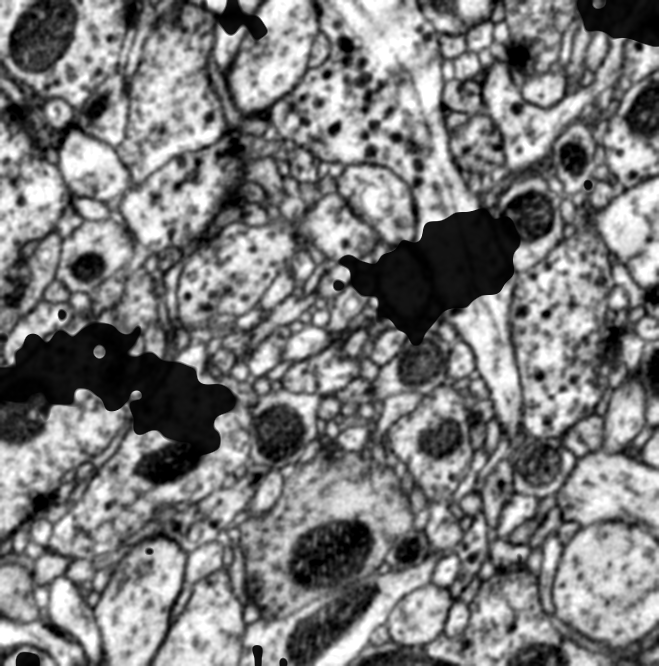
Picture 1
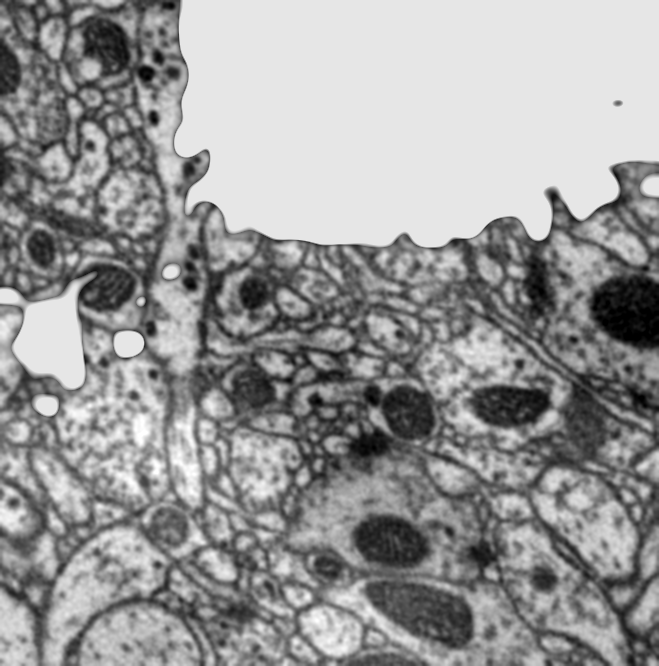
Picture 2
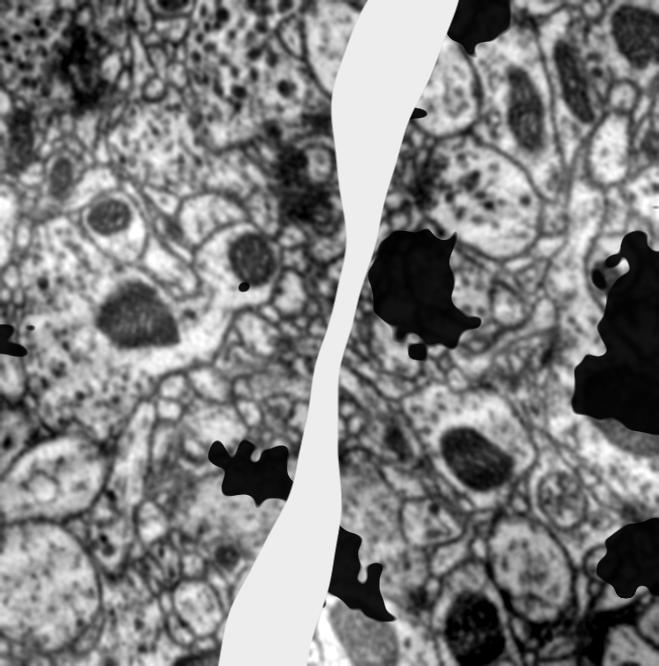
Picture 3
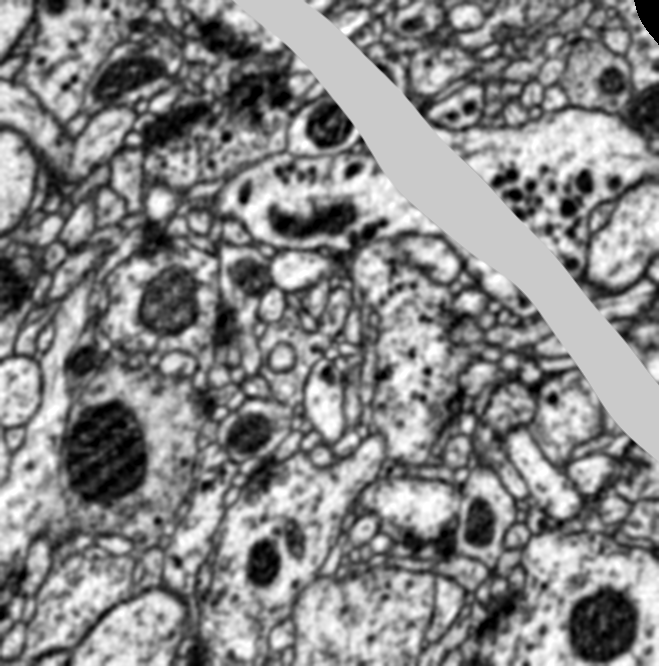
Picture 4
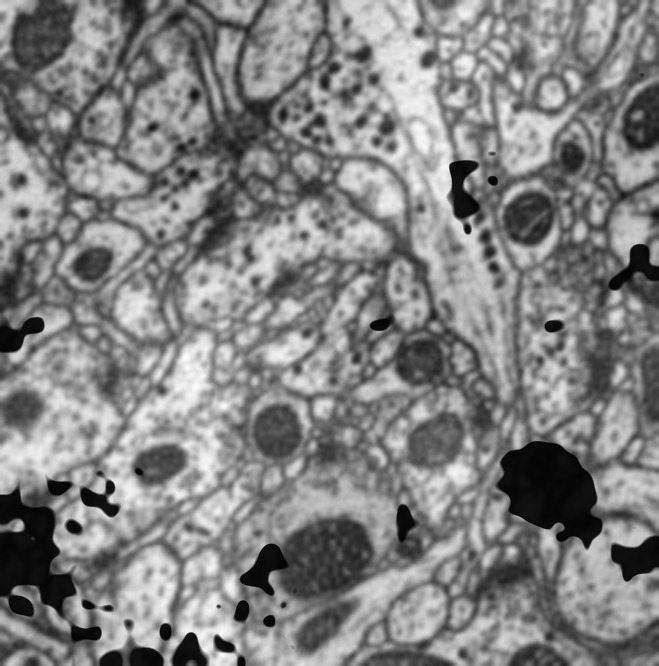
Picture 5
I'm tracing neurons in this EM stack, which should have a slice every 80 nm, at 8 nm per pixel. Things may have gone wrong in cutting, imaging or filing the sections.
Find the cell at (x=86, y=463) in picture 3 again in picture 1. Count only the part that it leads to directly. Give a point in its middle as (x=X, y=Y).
(x=603, y=487)

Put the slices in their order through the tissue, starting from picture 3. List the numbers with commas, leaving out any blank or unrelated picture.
3, 2, 1, 5, 4

